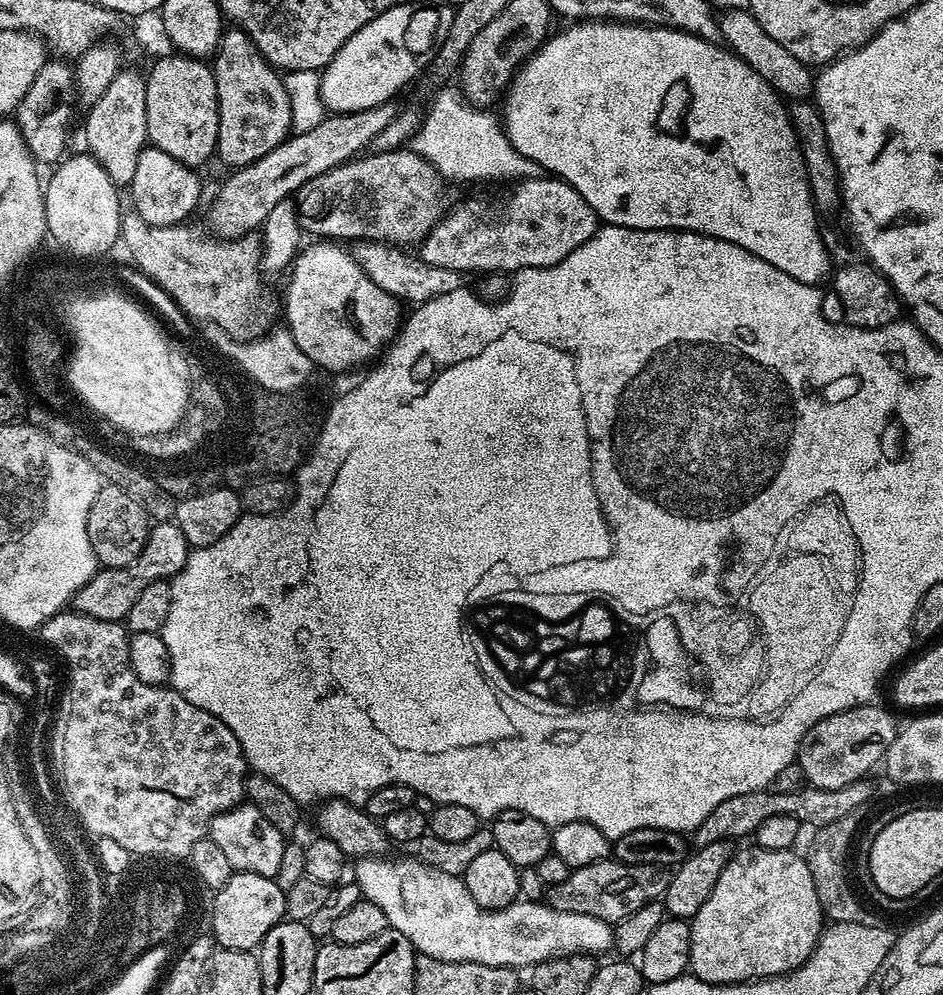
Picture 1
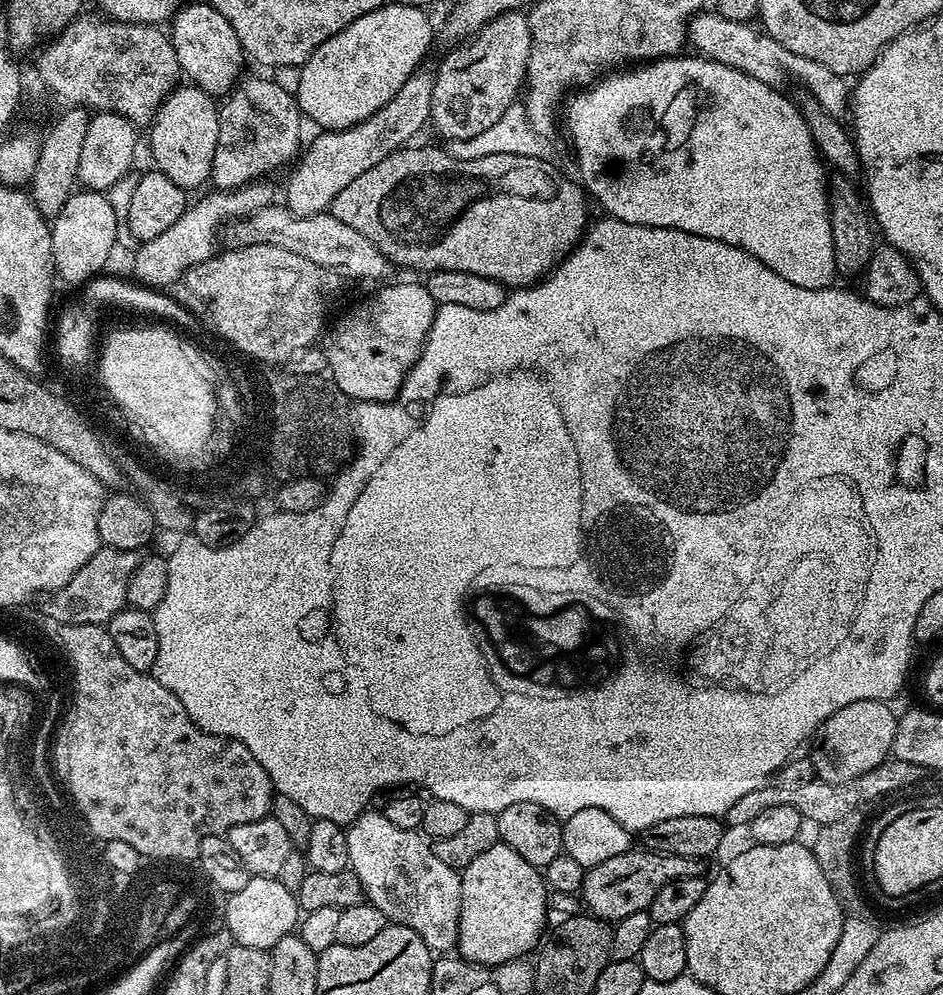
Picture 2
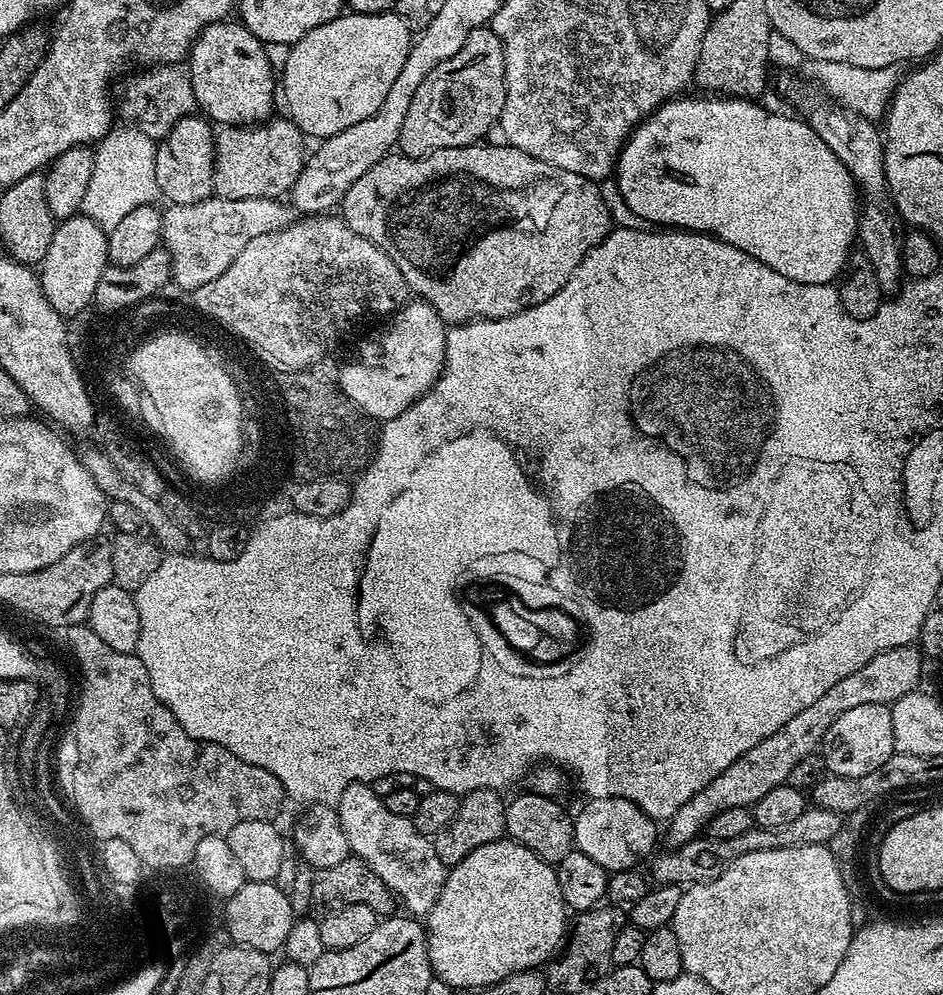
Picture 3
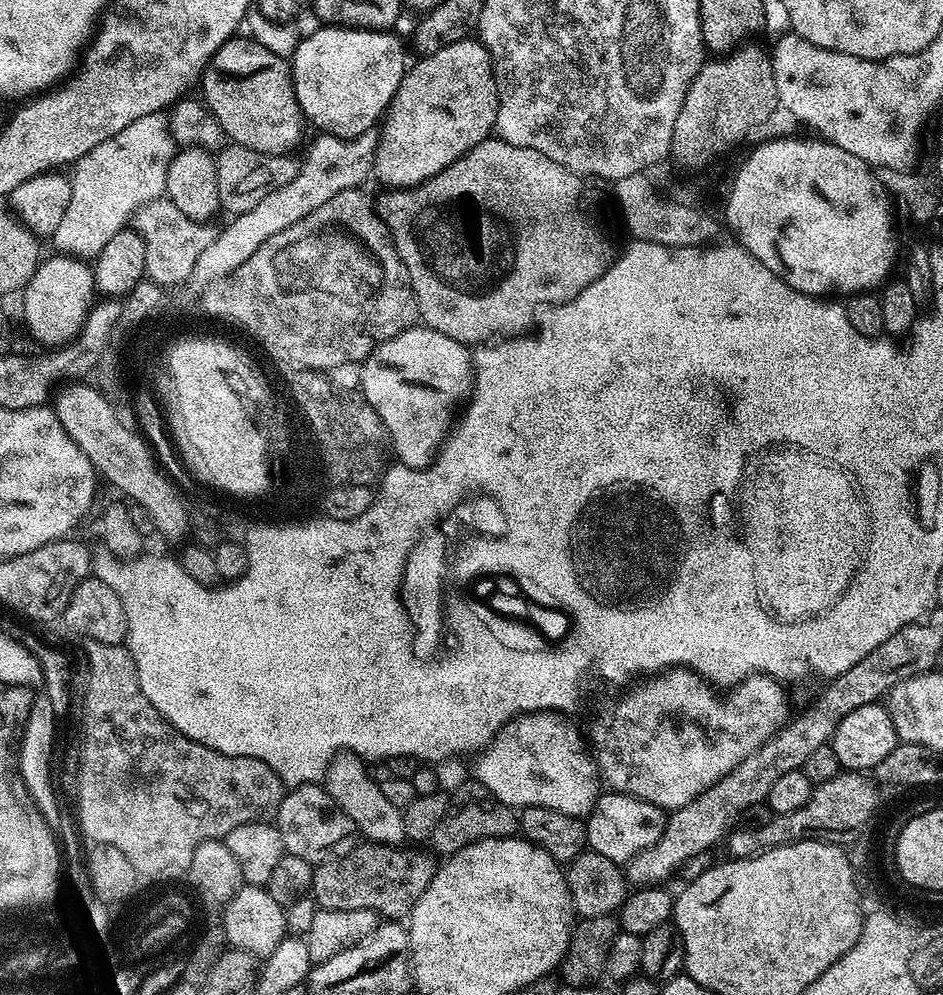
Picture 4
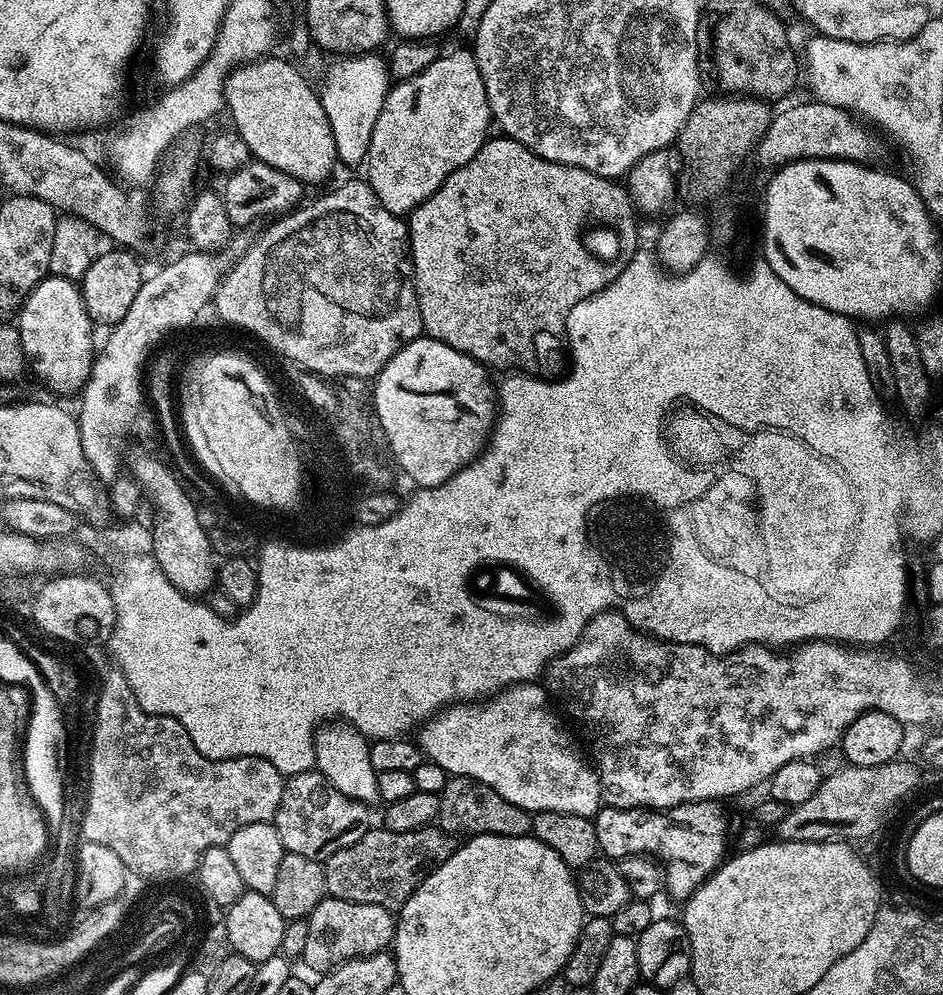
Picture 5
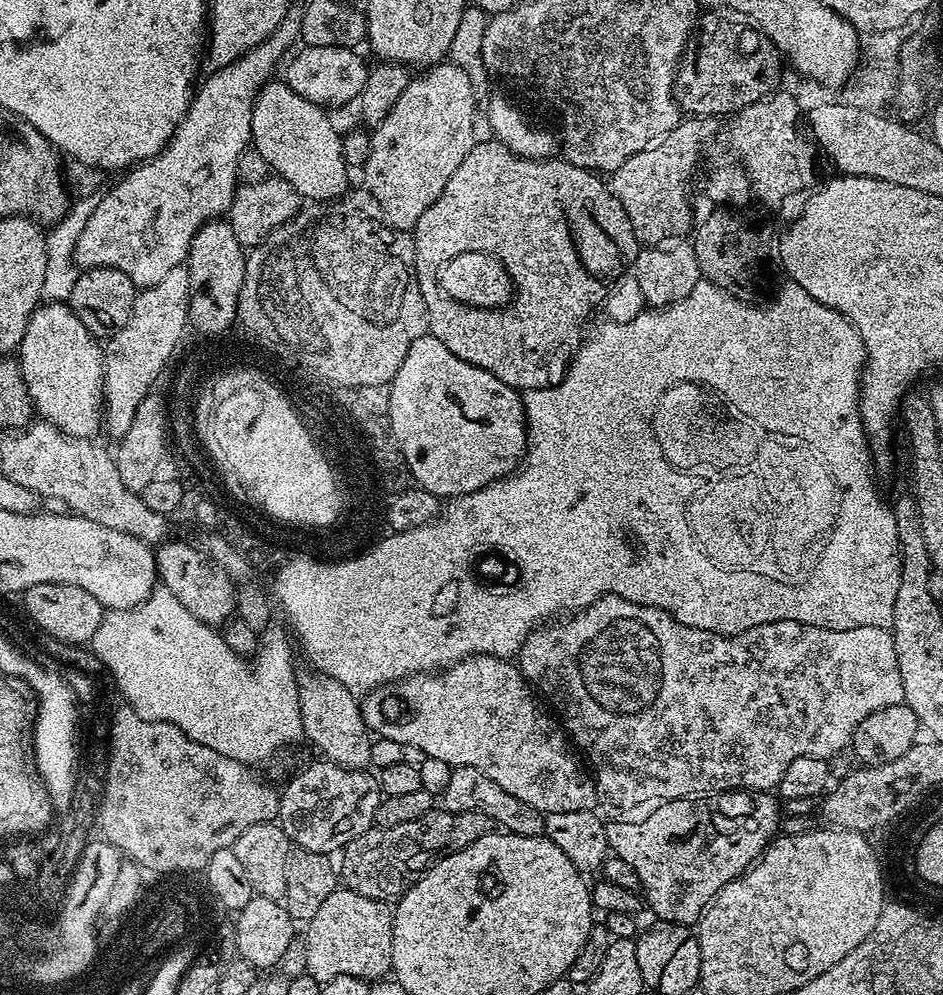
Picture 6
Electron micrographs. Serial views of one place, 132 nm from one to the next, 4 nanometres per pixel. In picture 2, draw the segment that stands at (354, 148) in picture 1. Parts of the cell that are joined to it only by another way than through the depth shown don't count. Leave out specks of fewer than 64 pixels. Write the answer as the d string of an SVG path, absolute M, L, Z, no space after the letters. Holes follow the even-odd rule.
M261 178L244 184L241 188L212 190L209 196L204 196L201 200L193 199L185 208L182 218L174 222L174 226L168 227L163 234L158 234L158 238L150 238L135 245L132 256L124 260L123 275L137 284L159 290L167 289L167 284L172 284L175 280L176 283L183 281L190 269L206 262L217 251L216 231L227 220L235 222L273 203L274 196L268 183L267 179Z

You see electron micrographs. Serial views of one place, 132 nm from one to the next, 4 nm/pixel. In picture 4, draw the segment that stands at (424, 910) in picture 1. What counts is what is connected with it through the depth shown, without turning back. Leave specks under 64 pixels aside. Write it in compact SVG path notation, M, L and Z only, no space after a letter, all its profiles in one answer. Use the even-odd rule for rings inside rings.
M337 752L332 765L328 768L326 787L328 792L342 806L342 810L354 822L357 833L365 841L373 844L394 844L397 846L405 843L404 814L398 806L393 806L385 798L379 783L368 773L369 765L352 752Z

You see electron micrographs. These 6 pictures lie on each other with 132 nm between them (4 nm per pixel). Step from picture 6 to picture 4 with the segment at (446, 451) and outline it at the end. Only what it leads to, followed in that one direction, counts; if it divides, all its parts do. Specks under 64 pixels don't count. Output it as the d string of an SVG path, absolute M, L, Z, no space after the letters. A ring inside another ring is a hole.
M417 326L382 342L359 365L359 391L374 410L379 410L382 419L388 420L388 428L396 431L395 439L401 452L406 454L404 463L408 468L426 468L435 460L453 427L458 409L472 391L472 357L473 353L465 345L454 342L454 338L446 338L446 334L438 334L433 328Z

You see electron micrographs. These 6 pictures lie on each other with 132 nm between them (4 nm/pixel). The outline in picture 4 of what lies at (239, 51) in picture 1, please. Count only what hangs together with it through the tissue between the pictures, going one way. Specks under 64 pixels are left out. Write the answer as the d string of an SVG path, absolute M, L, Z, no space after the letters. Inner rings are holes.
M229 143L215 153L218 170L218 198L221 209L228 214L249 212L258 206L266 194L274 194L274 190L282 190L286 182L298 178L300 160L292 154L262 154L258 150L250 150L241 144Z

